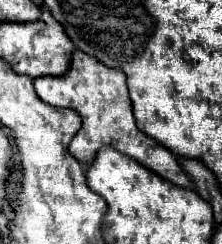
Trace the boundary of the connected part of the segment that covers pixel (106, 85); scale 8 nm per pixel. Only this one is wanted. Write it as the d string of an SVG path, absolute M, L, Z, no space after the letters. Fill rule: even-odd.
M76 48L72 52L72 64L66 74L36 78L34 88L36 88L36 94L40 96L40 100L44 100L52 106L74 108L82 116L82 128L74 134L70 148L68 148L70 154L74 158L78 158L78 162L90 164L102 146L112 146L116 150L122 150L122 154L134 158L142 166L148 166L158 176L162 176L178 186L194 188L194 182L190 180L188 174L184 174L184 168L180 166L178 158L168 148L154 144L148 134L138 130L134 114L132 114L132 104L128 98L126 74L122 70L110 68L110 66L102 64L98 58Z

